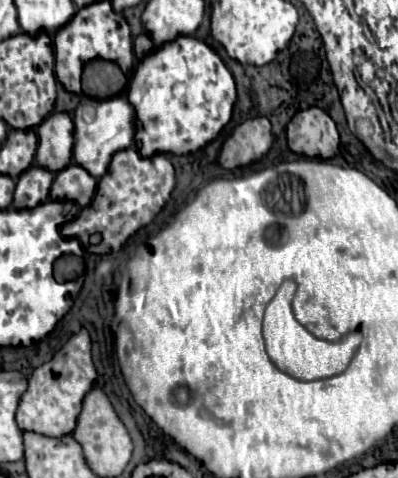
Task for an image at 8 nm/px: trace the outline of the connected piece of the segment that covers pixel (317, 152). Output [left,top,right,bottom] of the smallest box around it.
[287,106,339,160]

